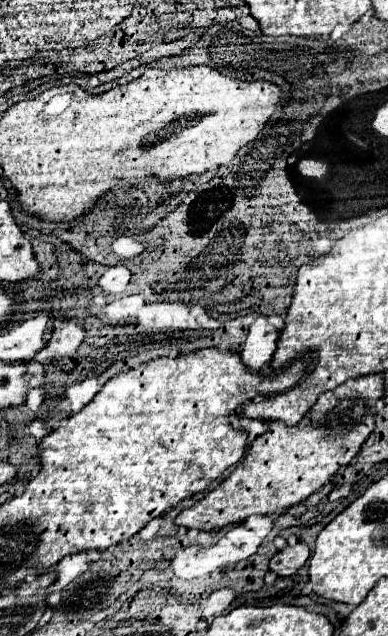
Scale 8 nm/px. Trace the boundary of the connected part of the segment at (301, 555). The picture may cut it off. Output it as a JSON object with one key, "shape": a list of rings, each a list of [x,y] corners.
{"shape":[[[298,542],[296,546],[286,546],[270,560],[270,570],[278,576],[294,576],[304,566],[308,556],[310,550],[304,542]]]}

